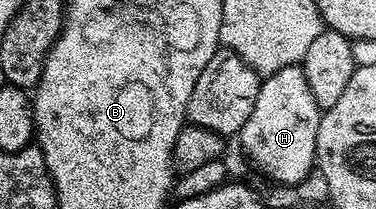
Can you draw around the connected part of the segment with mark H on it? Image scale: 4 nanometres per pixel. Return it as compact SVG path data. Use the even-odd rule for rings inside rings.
M302 64L281 67L281 71L266 74L260 80L257 103L253 103L253 111L249 114L249 119L245 119L245 123L239 128L237 140L243 148L244 155L265 176L272 177L275 185L296 185L301 183L301 179L310 175L312 169L316 168L315 152L317 151L317 127L320 116L319 104L313 99L313 93L309 91Z

